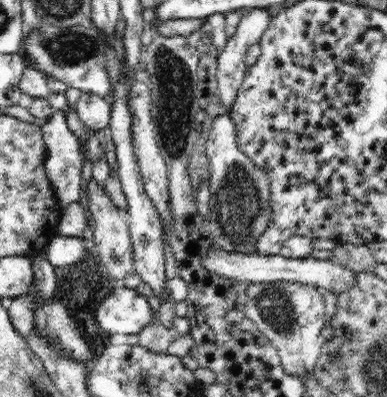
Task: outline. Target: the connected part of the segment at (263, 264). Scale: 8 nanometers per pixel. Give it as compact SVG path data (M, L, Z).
M210 247L201 263L206 269L215 271L222 277L252 283L268 283L268 281L288 281L316 286L325 293L339 293L352 289L357 273L347 266L336 264L333 260L319 260L312 256L304 259L288 259L280 254L242 254L226 252L218 247Z

